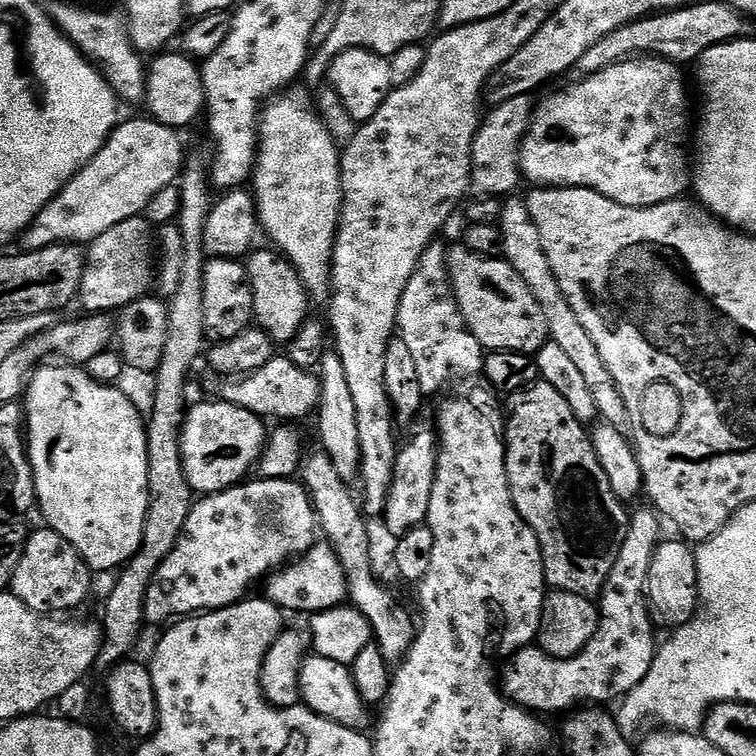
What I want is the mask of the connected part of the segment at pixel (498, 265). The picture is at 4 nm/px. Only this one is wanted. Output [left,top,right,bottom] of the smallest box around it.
[447,246,550,354]

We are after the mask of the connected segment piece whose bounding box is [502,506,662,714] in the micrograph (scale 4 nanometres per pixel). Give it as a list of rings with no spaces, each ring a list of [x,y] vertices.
[[[645,506],[645,508],[638,509],[636,513],[634,511],[631,513],[626,542],[622,546],[622,550],[618,550],[614,570],[610,570],[608,581],[604,583],[598,596],[599,603],[602,605],[600,625],[594,638],[590,638],[588,645],[577,656],[559,660],[541,652],[539,647],[529,646],[521,648],[505,663],[508,665],[505,666],[504,672],[502,668],[502,691],[512,703],[533,714],[564,711],[567,713],[569,710],[576,710],[581,706],[608,706],[604,704],[612,703],[615,705],[617,702],[623,701],[628,692],[634,690],[634,686],[638,686],[638,682],[642,682],[642,678],[646,678],[656,657],[658,647],[658,639],[656,640],[655,634],[652,633],[654,620],[650,615],[646,599],[646,585],[650,562],[654,558],[654,550],[661,539],[660,524],[662,525],[661,517],[651,507]]]

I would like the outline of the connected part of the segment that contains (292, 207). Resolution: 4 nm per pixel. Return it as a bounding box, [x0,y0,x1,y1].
[254,90,344,305]

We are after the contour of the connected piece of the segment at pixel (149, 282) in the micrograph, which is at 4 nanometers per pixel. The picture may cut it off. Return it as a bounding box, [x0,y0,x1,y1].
[78,215,154,314]

